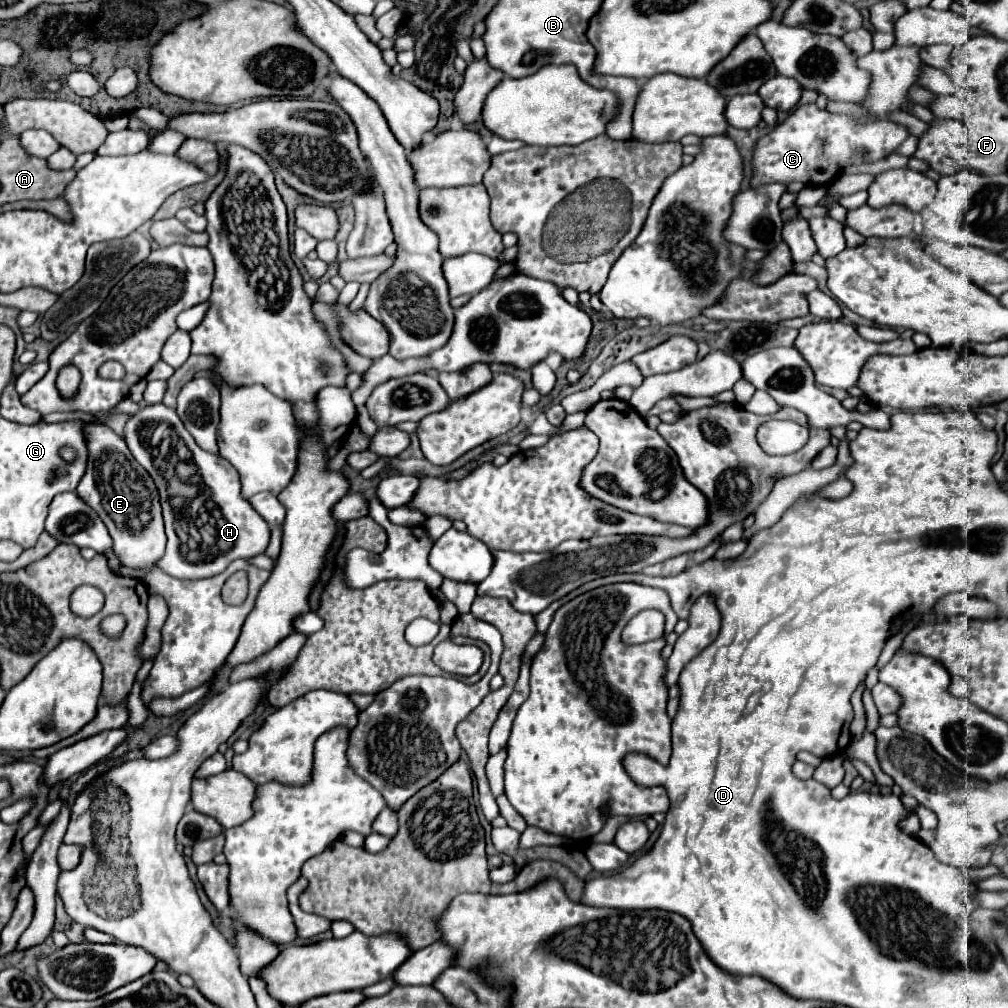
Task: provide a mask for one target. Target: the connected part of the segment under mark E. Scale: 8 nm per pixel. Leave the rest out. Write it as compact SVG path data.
M88 424L86 440L90 458L86 474L80 480L76 492L106 522L114 540L114 552L120 562L134 570L150 570L164 556L166 546L162 508L158 500L158 490L154 488L154 480L134 460L126 442L108 426Z

